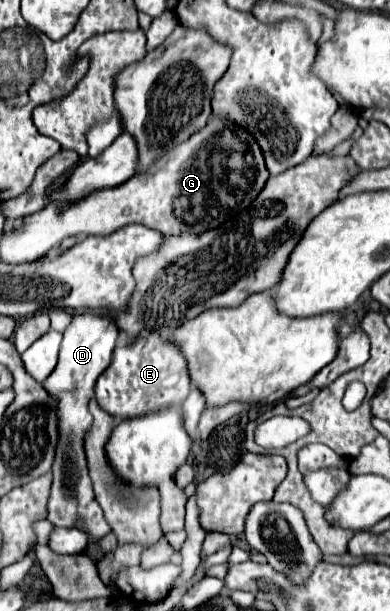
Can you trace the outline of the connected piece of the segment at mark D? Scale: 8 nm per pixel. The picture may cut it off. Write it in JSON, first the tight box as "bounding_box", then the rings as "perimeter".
{"bounding_box":[43,314,119,540],"perimeter":[[[103,314],[73,316],[73,322],[63,334],[59,362],[55,370],[49,374],[49,378],[43,382],[45,392],[55,400],[55,406],[57,406],[57,432],[59,432],[55,460],[51,468],[53,484],[51,484],[51,496],[47,502],[47,520],[53,526],[61,526],[61,528],[73,528],[77,522],[83,522],[83,530],[87,530],[89,538],[93,540],[99,540],[105,534],[109,534],[111,528],[103,518],[101,506],[95,502],[95,494],[93,494],[93,486],[87,470],[87,458],[83,450],[87,430],[93,424],[93,416],[87,404],[93,396],[93,386],[99,374],[111,362],[117,334],[119,330],[115,328],[115,324]]]}

